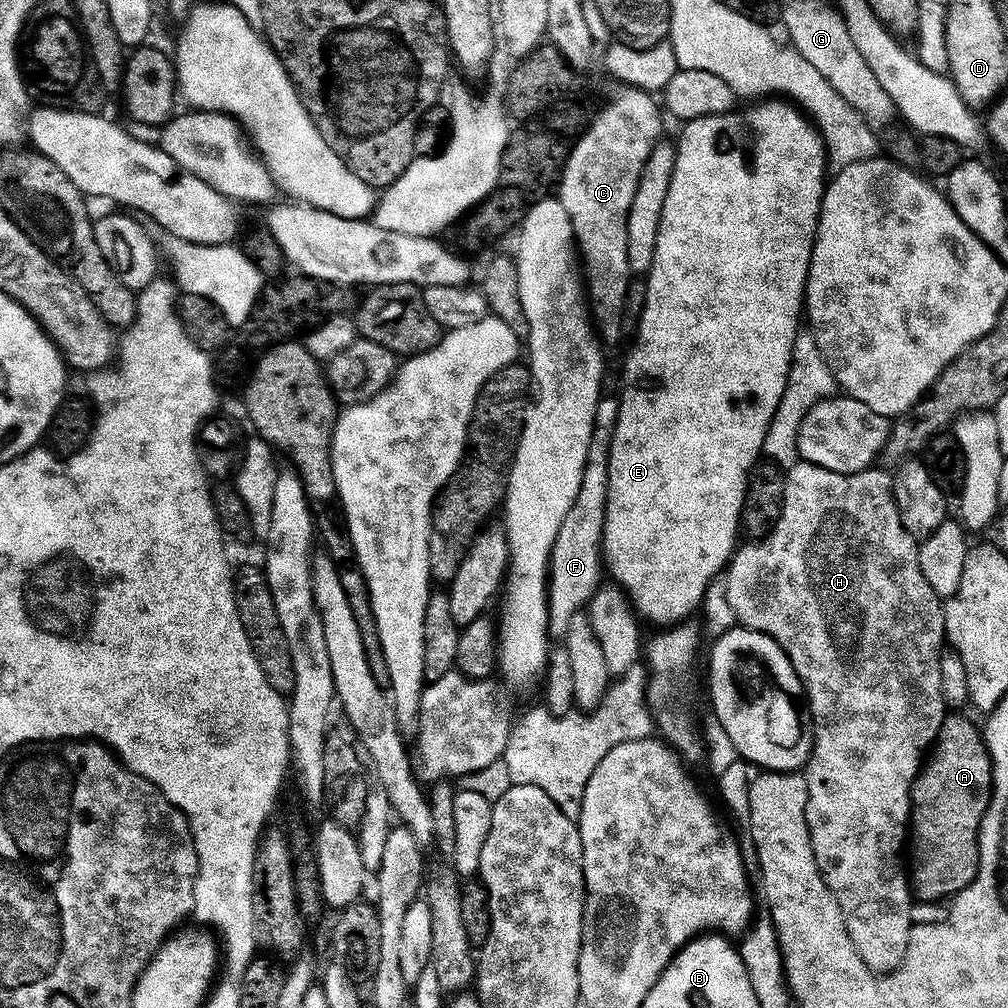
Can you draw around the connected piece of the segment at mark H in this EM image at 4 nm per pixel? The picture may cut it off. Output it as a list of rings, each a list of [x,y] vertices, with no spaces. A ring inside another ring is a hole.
[[[797,462],[787,469],[784,481],[784,505],[778,522],[767,536],[755,542],[744,542],[732,553],[726,569],[726,588],[730,606],[737,621],[743,627],[765,632],[781,650],[788,655],[798,678],[804,687],[808,714],[812,717],[812,752],[808,755],[806,775],[808,778],[808,801],[806,802],[806,826],[818,862],[830,891],[833,892],[846,922],[847,933],[863,964],[874,972],[887,974],[897,968],[906,954],[911,928],[910,910],[914,903],[907,873],[900,869],[900,852],[906,842],[905,832],[910,824],[910,797],[916,773],[922,767],[926,753],[931,749],[940,727],[944,725],[946,705],[942,698],[942,674],[940,653],[945,651],[944,605],[941,597],[930,590],[930,582],[922,578],[918,566],[917,537],[911,536],[900,517],[896,496],[892,493],[893,477],[883,472],[880,466],[864,469],[854,474],[838,474],[817,464]]]

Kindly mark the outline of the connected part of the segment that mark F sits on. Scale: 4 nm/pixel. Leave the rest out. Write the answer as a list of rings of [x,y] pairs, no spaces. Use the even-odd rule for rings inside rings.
[[[602,398],[596,404],[592,441],[588,447],[580,489],[558,530],[558,538],[554,538],[548,559],[548,630],[556,638],[563,637],[568,631],[569,618],[587,605],[602,584],[600,572],[602,576],[604,515],[608,501],[608,451],[619,409],[615,399]]]

